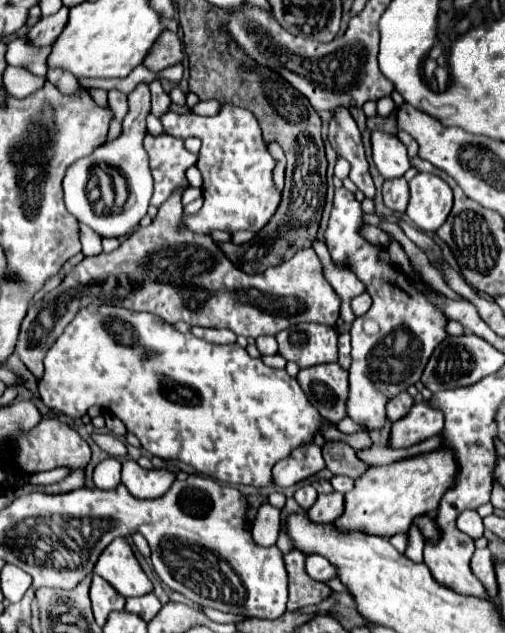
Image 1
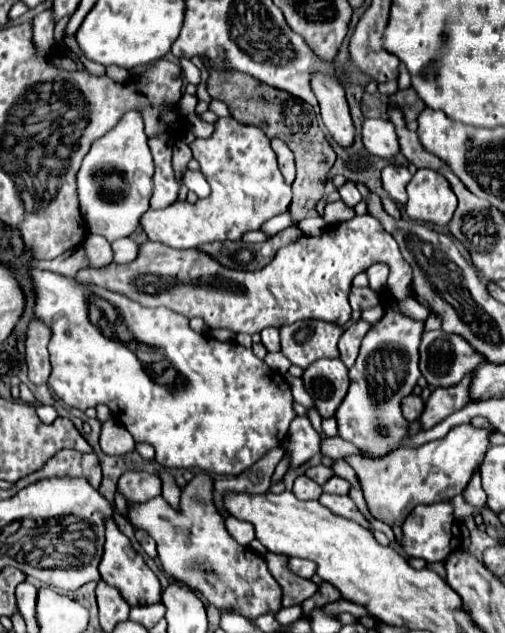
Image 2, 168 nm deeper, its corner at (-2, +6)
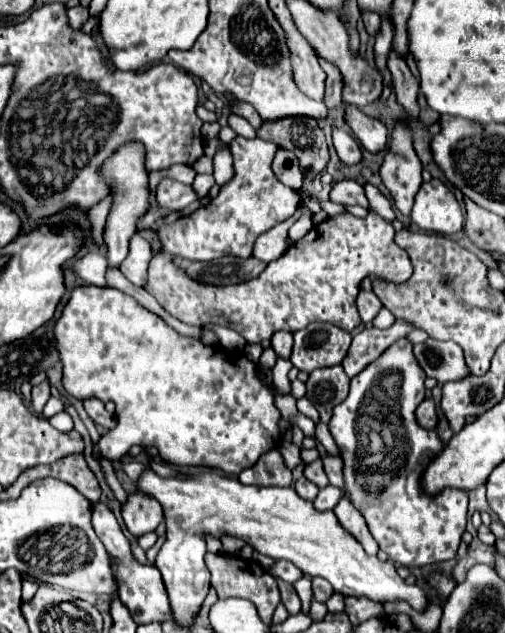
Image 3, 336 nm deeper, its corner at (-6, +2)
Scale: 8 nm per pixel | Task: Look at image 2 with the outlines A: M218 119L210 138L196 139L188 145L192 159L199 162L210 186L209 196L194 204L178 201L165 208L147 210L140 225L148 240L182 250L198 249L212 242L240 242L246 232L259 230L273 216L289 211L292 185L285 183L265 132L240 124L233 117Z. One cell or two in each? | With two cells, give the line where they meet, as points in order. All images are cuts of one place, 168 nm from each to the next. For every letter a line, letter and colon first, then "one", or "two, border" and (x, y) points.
A: one

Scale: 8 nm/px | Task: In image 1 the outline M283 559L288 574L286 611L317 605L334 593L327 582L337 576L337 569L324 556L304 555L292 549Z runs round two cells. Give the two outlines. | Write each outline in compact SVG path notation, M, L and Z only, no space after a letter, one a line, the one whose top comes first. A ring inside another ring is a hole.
M292 549L283 556L288 574L288 601L286 611L297 611L306 606L317 605L334 593L326 582L308 576L304 564L307 555Z
M307 555L304 567L307 570L308 576L311 576L313 580L327 583L337 576L336 567L332 563L328 563L324 556Z

